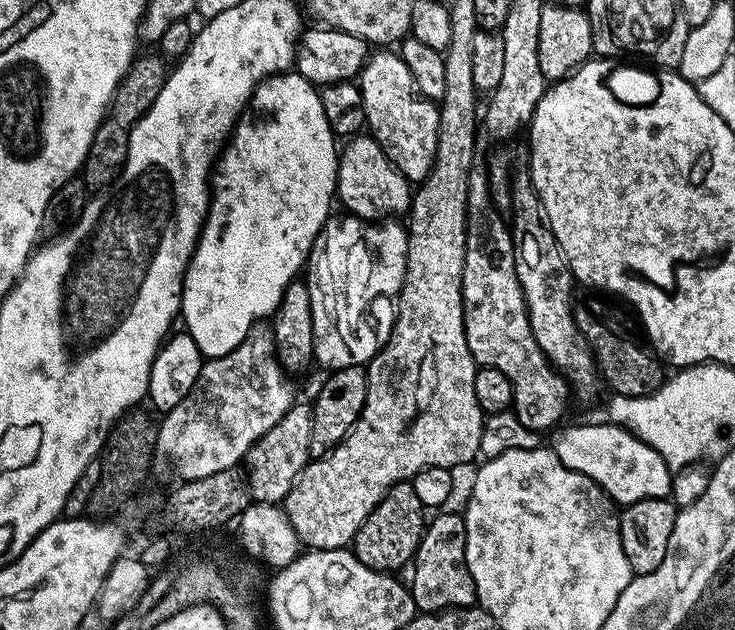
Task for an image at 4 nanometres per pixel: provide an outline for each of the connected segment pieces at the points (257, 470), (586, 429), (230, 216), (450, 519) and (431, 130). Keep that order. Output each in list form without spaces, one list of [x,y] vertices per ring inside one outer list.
[[[293,403],[292,409],[262,438],[250,446],[246,457],[246,479],[251,499],[257,504],[283,505],[290,490],[299,480],[302,470],[310,462],[310,426],[312,425],[312,404]]]
[[[603,423],[572,424],[569,428],[560,426],[555,429],[556,437],[550,441],[550,447],[562,466],[586,474],[620,506],[650,498],[663,500],[671,497],[674,472],[666,466],[662,454],[619,424]]]
[[[289,70],[278,76],[269,76],[259,84],[254,90],[254,94],[248,100],[248,106],[245,108],[244,113],[240,115],[240,119],[236,122],[236,127],[233,128],[231,136],[228,137],[228,143],[224,145],[215,165],[214,171],[210,176],[211,192],[210,192],[210,203],[208,206],[208,217],[204,219],[204,228],[200,231],[200,240],[196,243],[196,248],[192,252],[192,260],[188,264],[187,270],[184,272],[184,293],[180,299],[180,316],[182,317],[182,324],[186,327],[187,335],[194,338],[194,342],[198,346],[200,355],[205,358],[211,358],[213,356],[225,356],[230,354],[232,351],[241,344],[248,337],[249,332],[253,328],[257,327],[261,323],[260,320],[263,316],[271,317],[275,313],[276,309],[280,306],[280,299],[282,294],[286,290],[286,286],[290,281],[297,279],[301,275],[302,269],[307,265],[309,256],[312,255],[312,246],[316,242],[317,236],[320,235],[321,230],[324,229],[324,223],[330,218],[330,213],[333,211],[332,200],[334,204],[334,197],[336,196],[336,166],[338,163],[338,140],[337,137],[333,136],[332,131],[330,130],[330,122],[326,122],[326,114],[322,114],[322,102],[320,101],[320,94],[317,88],[317,85],[312,84],[305,76],[300,75],[299,72],[295,70]]]
[[[440,510],[427,521],[427,531],[418,553],[420,569],[410,579],[410,591],[420,612],[443,612],[445,608],[470,608],[476,604],[474,578],[463,560],[464,545],[461,533],[464,518],[459,511]]]
[[[396,50],[373,51],[360,71],[358,83],[366,106],[364,123],[367,131],[406,179],[410,182],[425,180],[436,161],[439,107],[425,98],[418,86],[414,86],[410,66],[406,66]]]

